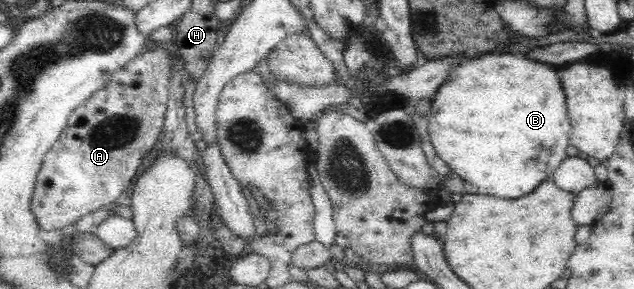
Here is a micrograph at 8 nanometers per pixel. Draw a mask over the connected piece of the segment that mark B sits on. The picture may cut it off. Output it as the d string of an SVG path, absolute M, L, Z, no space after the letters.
M488 52L478 57L470 58L468 61L463 61L458 68L454 68L448 74L448 78L439 87L437 94L433 98L433 104L429 110L427 131L436 155L450 167L450 170L456 172L462 180L474 184L480 194L492 195L506 200L516 200L526 196L526 194L530 194L530 192L534 192L534 189L538 188L542 182L553 178L554 171L567 158L567 150L570 145L571 125L570 121L568 121L568 112L565 104L566 96L564 91L562 91L562 84L558 80L557 73L557 68L534 60L528 60L522 54L510 54L510 52Z

